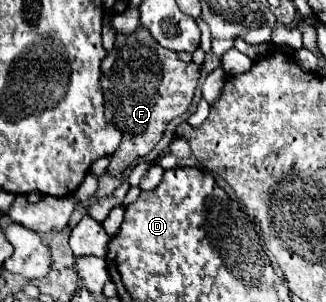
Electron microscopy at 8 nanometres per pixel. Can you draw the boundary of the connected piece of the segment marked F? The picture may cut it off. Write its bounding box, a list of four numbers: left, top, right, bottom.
[102,27,200,179]

